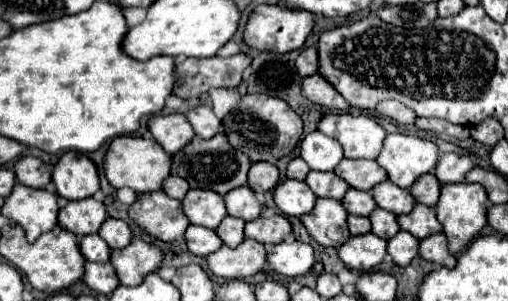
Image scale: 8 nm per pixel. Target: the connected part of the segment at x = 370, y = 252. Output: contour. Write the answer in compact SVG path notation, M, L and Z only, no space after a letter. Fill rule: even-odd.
M369 232L369 234L349 238L343 246L337 248L337 254L345 262L345 266L353 270L369 272L371 268L381 264L381 260L385 258L387 254L385 246L387 242L383 238Z

